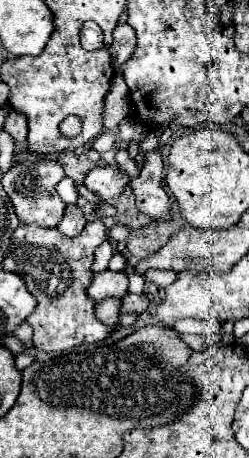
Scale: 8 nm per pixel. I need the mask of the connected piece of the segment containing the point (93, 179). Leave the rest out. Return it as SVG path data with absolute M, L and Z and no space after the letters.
M94 167L84 177L84 185L88 191L92 191L100 201L112 201L122 193L122 187L130 181L126 173L122 173L118 167Z

